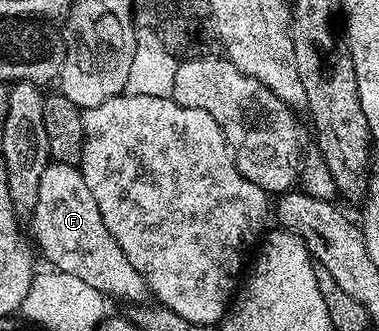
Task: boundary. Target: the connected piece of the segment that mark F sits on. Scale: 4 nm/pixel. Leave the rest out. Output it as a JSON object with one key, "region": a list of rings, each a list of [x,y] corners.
{"region":[[[53,161],[41,176],[41,194],[34,207],[32,240],[36,248],[50,261],[58,273],[75,275],[83,283],[95,287],[95,291],[104,293],[106,298],[126,297],[129,303],[141,303],[146,300],[147,286],[145,277],[135,267],[107,231],[103,215],[99,215],[99,206],[76,165]]]}

